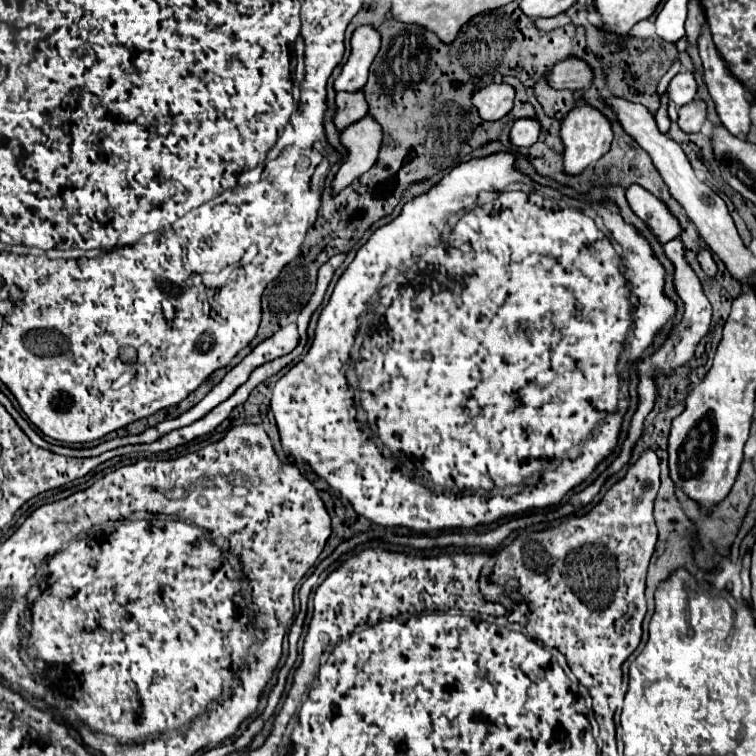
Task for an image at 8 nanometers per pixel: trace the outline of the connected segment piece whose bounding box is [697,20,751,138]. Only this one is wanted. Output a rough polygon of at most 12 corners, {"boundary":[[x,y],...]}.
{"boundary":[[707,20],[697,40],[705,84],[723,126],[745,138],[751,100],[713,44]]}

